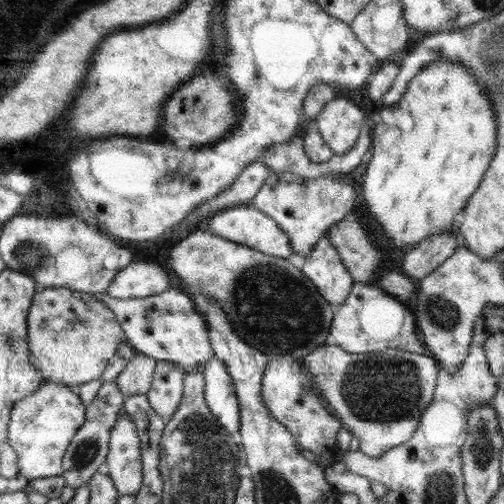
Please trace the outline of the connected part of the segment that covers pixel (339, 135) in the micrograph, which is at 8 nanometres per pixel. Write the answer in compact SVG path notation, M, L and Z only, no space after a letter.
M336 96L315 119L322 139L336 154L344 154L357 143L365 122L362 109L350 102L350 96Z

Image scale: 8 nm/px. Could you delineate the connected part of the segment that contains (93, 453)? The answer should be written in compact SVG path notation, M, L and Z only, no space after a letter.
M112 379L112 381L104 383L94 400L85 405L86 420L74 435L74 439L66 449L66 454L62 457L62 478L66 480L68 488L76 489L88 484L90 477L96 471L107 472L106 459L112 427L120 416L120 410L123 408L126 397L122 393L122 389L118 387L118 381Z

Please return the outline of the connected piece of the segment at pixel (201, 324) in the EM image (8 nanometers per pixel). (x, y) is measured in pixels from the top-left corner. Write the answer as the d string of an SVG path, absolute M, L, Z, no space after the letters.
M170 288L146 298L113 298L98 290L94 296L114 311L116 320L125 334L125 341L140 354L157 361L174 363L178 369L189 373L202 368L214 357L208 338L208 326L204 315L195 306L195 299L187 292Z

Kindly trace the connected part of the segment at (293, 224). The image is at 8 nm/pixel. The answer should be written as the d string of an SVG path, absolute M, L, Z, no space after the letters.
M270 172L260 191L254 196L252 208L270 216L275 224L290 238L290 248L294 254L306 255L316 247L318 240L339 220L350 217L354 206L359 203L360 187L354 186L354 181L342 178L320 176L313 180L303 178L292 172Z

